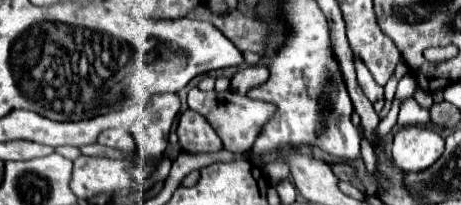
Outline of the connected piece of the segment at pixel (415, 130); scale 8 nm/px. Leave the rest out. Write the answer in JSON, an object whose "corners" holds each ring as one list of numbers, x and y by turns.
{"corners":[[406,125,394,135,392,159,402,171,422,171,444,151,444,139,424,125]]}

